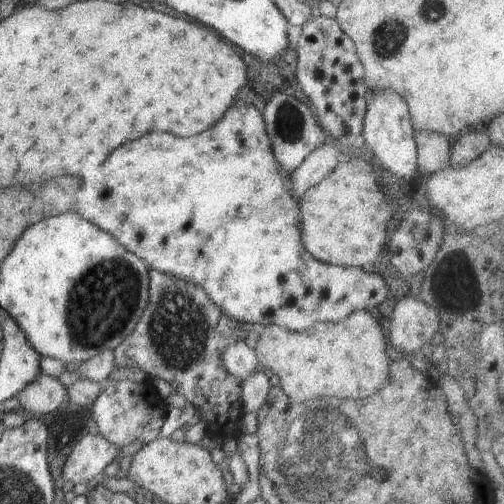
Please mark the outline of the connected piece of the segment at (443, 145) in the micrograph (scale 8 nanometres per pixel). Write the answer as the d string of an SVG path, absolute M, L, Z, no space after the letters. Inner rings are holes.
M415 130L414 138L417 144L417 166L421 178L451 166L452 141L443 134Z

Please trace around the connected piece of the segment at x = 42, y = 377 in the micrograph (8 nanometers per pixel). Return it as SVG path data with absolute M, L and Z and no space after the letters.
M40 373L39 377L17 396L20 400L20 412L29 414L46 414L64 406L67 388L58 377Z

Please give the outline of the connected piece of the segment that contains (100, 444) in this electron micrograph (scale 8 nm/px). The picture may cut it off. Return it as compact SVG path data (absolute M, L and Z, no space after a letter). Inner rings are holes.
M88 433L68 455L62 467L62 476L75 485L92 478L101 478L106 466L112 461L118 461L120 450L118 445L109 443L101 433Z

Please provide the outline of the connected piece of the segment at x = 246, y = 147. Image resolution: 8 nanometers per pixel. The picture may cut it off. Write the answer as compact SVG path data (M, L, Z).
M236 102L234 106L230 106L226 110L226 114L222 116L222 120L218 124L214 124L212 128L208 128L206 132L202 132L198 136L176 138L168 132L154 132L154 134L146 134L146 136L114 150L110 154L110 158L104 162L104 172L102 172L102 166L98 166L96 170L90 170L88 178L84 178L82 188L76 196L75 211L86 220L98 225L98 228L104 232L109 232L126 250L134 253L148 264L148 267L152 267L162 274L190 281L203 288L221 312L225 312L230 318L241 323L258 322L266 327L276 325L289 331L300 332L313 327L316 323L340 322L350 313L362 309L368 311L382 304L388 296L388 285L382 275L375 273L370 268L342 267L319 261L303 247L300 216L298 216L299 200L295 197L292 182L291 173L287 173L275 159L273 146L265 131L265 122L261 113L252 104Z

